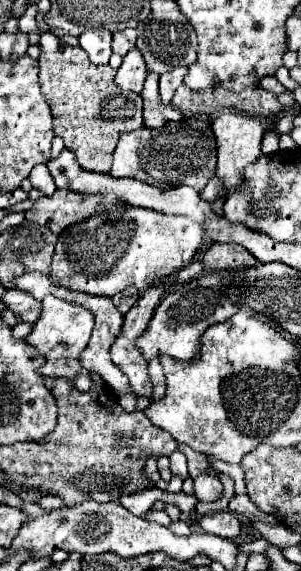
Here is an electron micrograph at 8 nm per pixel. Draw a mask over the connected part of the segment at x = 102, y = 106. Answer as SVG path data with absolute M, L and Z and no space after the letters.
M50 32L40 36L40 50L40 82L54 116L54 134L76 154L82 168L102 174L108 172L120 134L144 126L140 94L118 88L114 84L116 70L110 64L92 64L80 46L62 44Z

